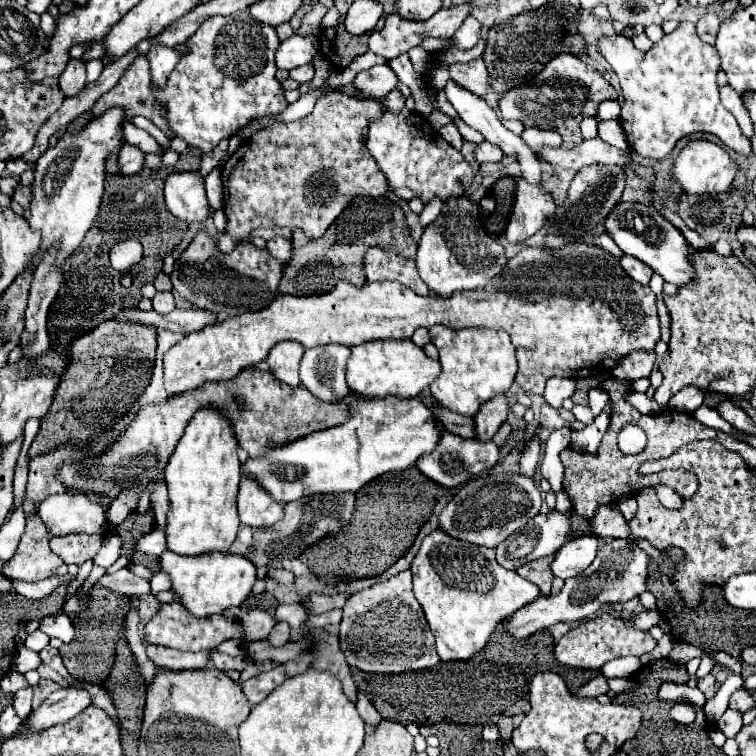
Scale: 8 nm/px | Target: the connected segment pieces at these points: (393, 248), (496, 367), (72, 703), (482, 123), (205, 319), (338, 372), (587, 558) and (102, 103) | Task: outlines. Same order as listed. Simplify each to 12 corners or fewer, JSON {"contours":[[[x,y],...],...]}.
{"contours":[[[355,198],[317,240],[293,232],[281,294],[365,284],[367,248],[413,258],[403,212]],[[431,326],[437,402],[463,416],[507,392],[507,332]],[[61,688],[33,708],[29,730],[71,720],[91,706],[85,688]],[[447,82],[445,94],[465,124],[503,154],[521,178],[541,184],[535,152],[501,124],[483,98]],[[127,310],[129,322],[191,334],[217,322],[205,310],[173,310],[171,314]],[[349,348],[305,350],[301,384],[321,400],[351,394],[345,380]],[[579,536],[553,554],[551,572],[573,578],[595,560],[597,536]],[[137,58],[119,84],[97,100],[89,120],[119,106],[149,118],[175,138],[155,100],[147,58]]]}

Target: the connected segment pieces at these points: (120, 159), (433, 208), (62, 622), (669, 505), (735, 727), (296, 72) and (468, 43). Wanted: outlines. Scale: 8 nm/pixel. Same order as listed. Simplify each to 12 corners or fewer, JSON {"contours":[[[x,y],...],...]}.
{"contours":[[[125,144],[117,156],[121,174],[143,168],[143,152]],[[431,200],[419,214],[419,224],[429,226],[441,212],[443,202]],[[65,614],[43,616],[39,630],[65,644],[73,640],[73,624]],[[655,486],[659,502],[667,510],[679,510],[683,498],[669,486]],[[727,710],[717,722],[727,738],[743,726],[741,712]],[[313,64],[291,70],[297,82],[309,82],[313,78]],[[469,14],[455,36],[451,48],[469,50],[479,40],[481,24]]]}

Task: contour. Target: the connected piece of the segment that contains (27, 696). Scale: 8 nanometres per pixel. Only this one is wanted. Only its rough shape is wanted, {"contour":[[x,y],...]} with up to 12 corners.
{"contour":[[31,688],[19,690],[13,696],[13,708],[19,718],[31,712]]}

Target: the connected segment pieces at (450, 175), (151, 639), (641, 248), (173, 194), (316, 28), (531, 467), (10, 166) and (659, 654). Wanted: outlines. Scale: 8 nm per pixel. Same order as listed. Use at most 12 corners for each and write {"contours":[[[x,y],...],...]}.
{"contours":[[[401,92],[367,150],[401,200],[463,196],[473,170]],[[179,602],[163,604],[145,638],[177,650],[209,650],[243,638],[223,616],[195,618]],[[619,202],[615,244],[665,282],[693,280],[689,244],[653,206]],[[169,174],[165,202],[173,216],[203,222],[209,214],[203,180]],[[320,3],[302,18],[295,31],[300,36],[318,35],[327,8]],[[539,438],[521,452],[521,474],[533,478],[541,452]],[[22,158],[8,160],[6,169],[14,176],[34,168]],[[664,635],[657,646],[641,656],[643,666],[667,658],[674,647],[674,640]]]}

